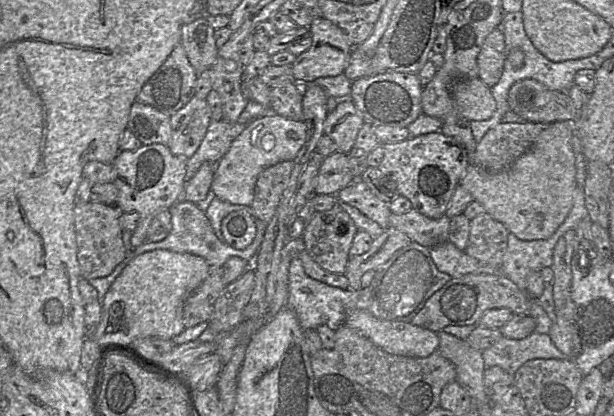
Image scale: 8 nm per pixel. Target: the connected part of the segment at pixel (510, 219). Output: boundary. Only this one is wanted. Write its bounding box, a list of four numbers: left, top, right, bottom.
[459,122,577,239]

